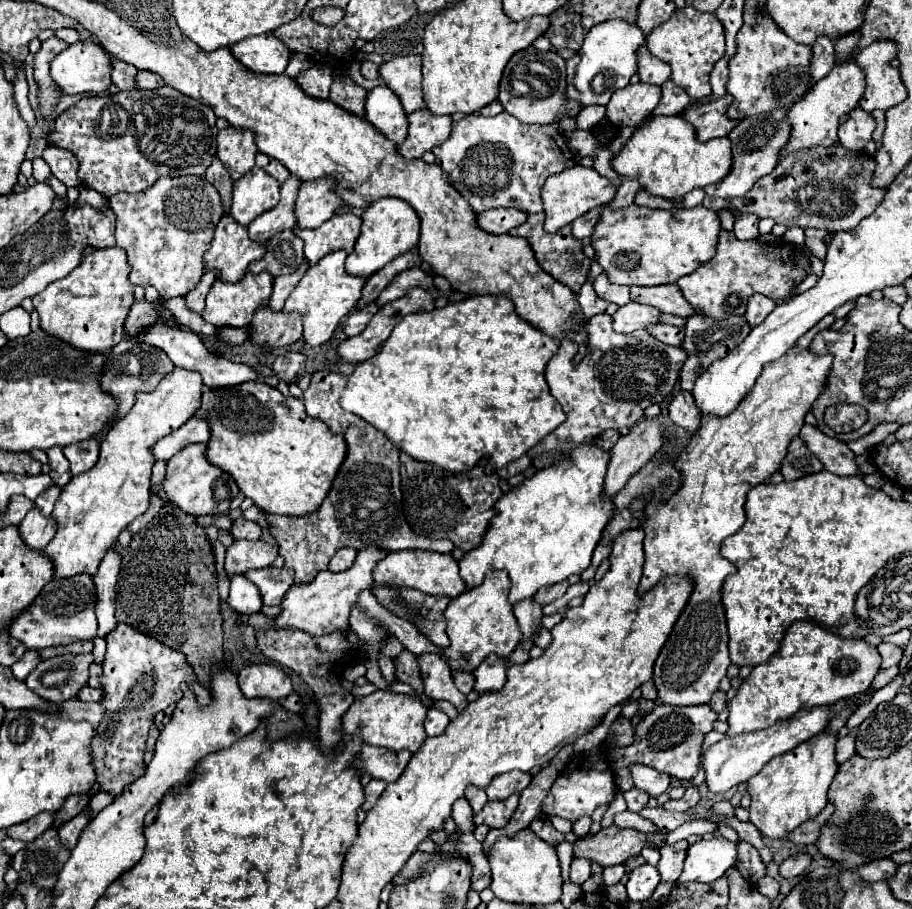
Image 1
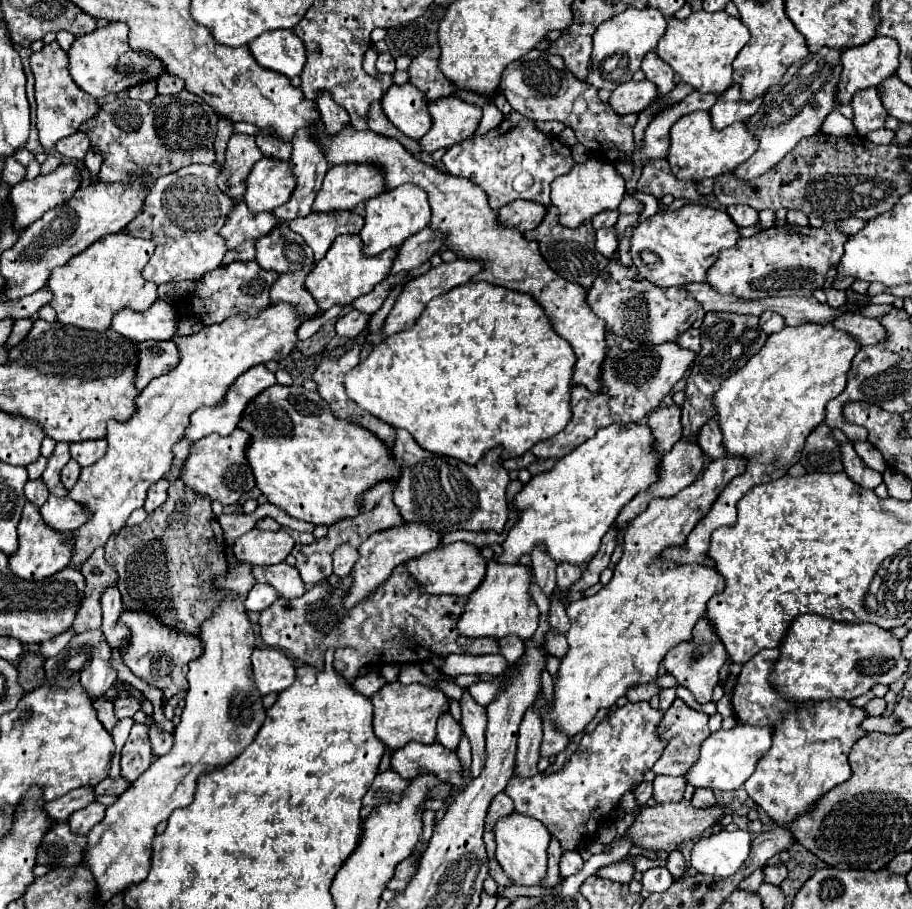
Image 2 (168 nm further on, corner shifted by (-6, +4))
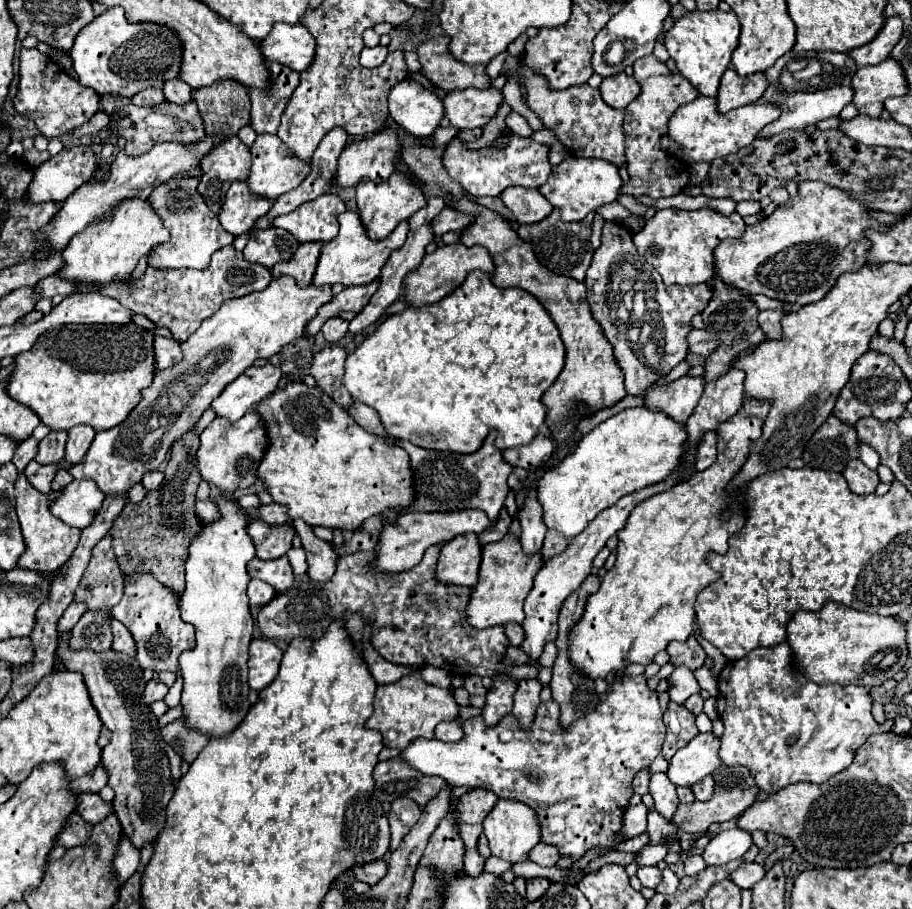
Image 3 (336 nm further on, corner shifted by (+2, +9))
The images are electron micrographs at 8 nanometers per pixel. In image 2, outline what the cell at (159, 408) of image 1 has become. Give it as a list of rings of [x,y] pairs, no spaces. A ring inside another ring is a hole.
[[[278,303],[258,313],[258,317],[232,317],[232,321],[206,325],[196,335],[176,339],[180,363],[152,379],[138,393],[136,411],[130,421],[108,421],[106,455],[94,465],[84,467],[78,483],[68,491],[68,497],[92,515],[82,527],[72,531],[72,567],[82,567],[98,547],[104,547],[112,535],[124,529],[130,513],[144,505],[148,487],[170,471],[174,457],[172,445],[182,439],[190,415],[198,407],[222,401],[226,389],[246,369],[284,359],[298,341],[296,329],[302,321],[306,321],[306,317],[298,317],[292,305]]]

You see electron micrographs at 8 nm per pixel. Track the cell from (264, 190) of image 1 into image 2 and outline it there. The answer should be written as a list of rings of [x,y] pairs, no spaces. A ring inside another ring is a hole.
[[[262,157],[246,179],[244,201],[252,213],[272,211],[290,199],[292,189],[294,177],[290,165]]]

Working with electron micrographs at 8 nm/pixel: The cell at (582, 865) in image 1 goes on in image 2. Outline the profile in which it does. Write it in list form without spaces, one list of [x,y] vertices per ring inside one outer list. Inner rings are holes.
[[[566,851],[566,853],[562,855],[560,873],[562,873],[564,877],[570,877],[570,875],[578,873],[582,867],[584,867],[584,859],[580,857],[578,851]]]

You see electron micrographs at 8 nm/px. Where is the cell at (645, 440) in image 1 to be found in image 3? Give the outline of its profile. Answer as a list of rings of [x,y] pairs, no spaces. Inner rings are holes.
[[[682,376],[664,386],[650,386],[644,402],[650,408],[666,412],[672,420],[686,422],[704,392],[704,376]]]

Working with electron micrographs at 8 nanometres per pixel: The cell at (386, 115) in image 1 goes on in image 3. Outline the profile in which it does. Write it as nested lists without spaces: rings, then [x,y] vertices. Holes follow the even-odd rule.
[[[406,78],[390,92],[390,116],[416,138],[432,136],[444,116],[442,100],[420,82]]]

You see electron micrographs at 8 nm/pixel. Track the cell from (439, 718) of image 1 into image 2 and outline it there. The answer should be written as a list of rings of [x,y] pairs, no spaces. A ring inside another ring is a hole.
[[[444,711],[438,719],[438,741],[446,747],[446,749],[456,749],[458,741],[460,741],[460,725],[458,721],[450,715],[450,711]]]

